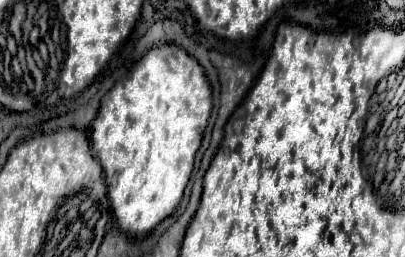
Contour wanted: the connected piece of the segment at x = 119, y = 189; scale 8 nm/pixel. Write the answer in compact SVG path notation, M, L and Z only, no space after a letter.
M176 45L150 49L102 99L98 117L92 123L92 153L96 153L102 163L110 207L124 233L148 235L158 223L176 211L190 181L194 157L202 145L210 111L212 91L204 77L204 69L194 57Z

